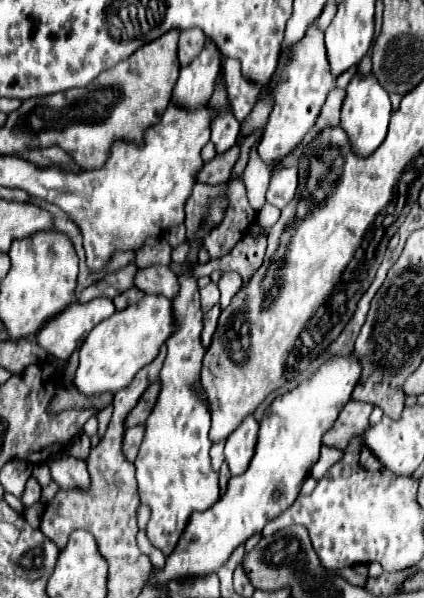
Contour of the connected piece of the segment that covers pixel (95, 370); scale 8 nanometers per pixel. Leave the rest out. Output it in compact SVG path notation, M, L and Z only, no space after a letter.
M145 295L145 301L115 311L109 319L101 321L81 345L79 367L75 371L75 387L81 395L117 393L127 387L135 373L157 357L159 347L173 333L171 301L163 295Z

